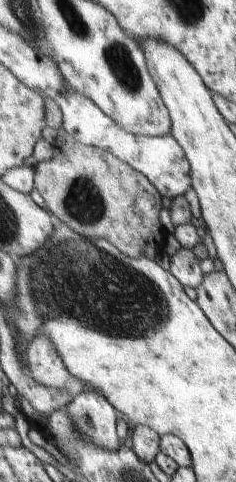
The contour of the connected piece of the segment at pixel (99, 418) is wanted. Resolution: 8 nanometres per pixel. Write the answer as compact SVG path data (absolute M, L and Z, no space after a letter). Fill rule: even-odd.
M85 387L73 398L68 410L86 440L108 450L120 448L117 421L122 416L99 390Z

